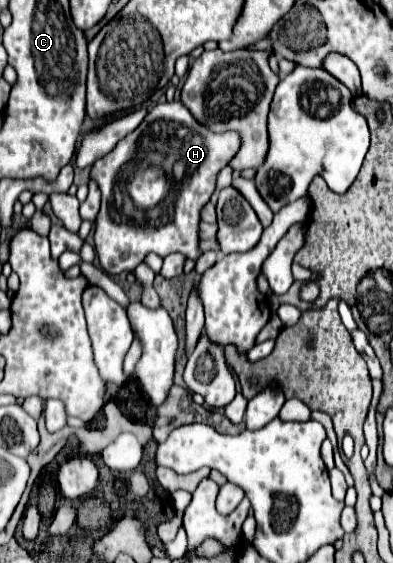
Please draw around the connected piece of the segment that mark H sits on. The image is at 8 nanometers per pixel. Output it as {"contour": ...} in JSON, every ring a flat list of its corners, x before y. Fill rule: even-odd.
{"contour":[[182,101,156,105,128,137,124,137,116,149,98,159,92,165,90,177,96,179,102,191,102,207,96,217,94,247,102,269,108,275,134,271,148,253,166,257,170,253,184,253,188,259,198,261,200,251,200,211,216,191,218,173,236,157,242,147,238,131,212,133,208,127,198,123]]}

